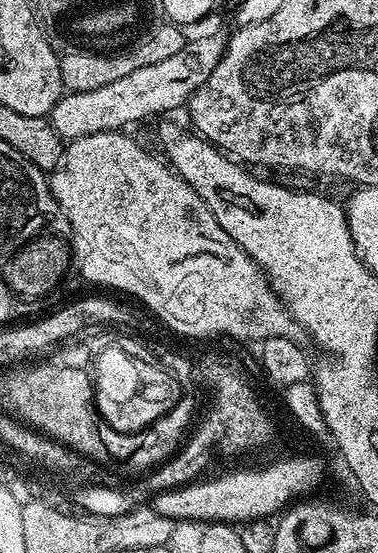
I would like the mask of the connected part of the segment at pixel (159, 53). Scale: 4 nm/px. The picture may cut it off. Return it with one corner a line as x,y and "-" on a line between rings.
166,25
153,27
144,38
137,39
128,50
119,50
116,54
98,54
95,50
62,51
59,54
59,67
64,91
73,94
93,92
93,88
114,84
116,80
129,76
129,72
137,72
137,68
146,68
149,64
161,64
161,60
177,56
177,52
181,52
185,45
184,31
178,25

